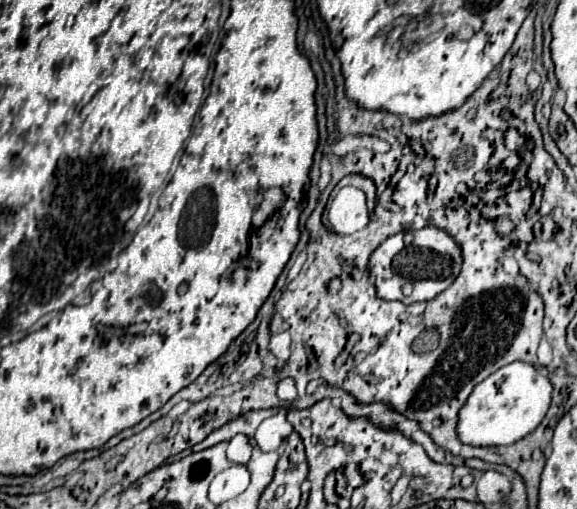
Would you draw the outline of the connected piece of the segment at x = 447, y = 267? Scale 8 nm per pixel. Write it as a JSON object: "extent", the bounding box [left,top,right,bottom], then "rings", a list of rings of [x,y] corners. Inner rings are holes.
{"extent":[368,227,462,303],"rings":[[[424,227],[424,229],[400,231],[388,237],[384,243],[380,243],[378,249],[370,255],[368,271],[374,277],[376,295],[380,299],[398,299],[402,303],[416,303],[434,299],[434,295],[442,293],[456,279],[460,265],[462,265],[462,253],[460,247],[454,243],[454,239],[438,227]],[[404,283],[412,285],[410,295],[402,293]]]}

